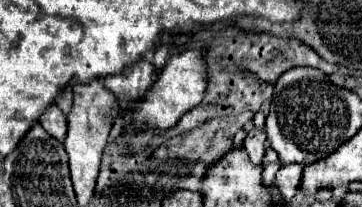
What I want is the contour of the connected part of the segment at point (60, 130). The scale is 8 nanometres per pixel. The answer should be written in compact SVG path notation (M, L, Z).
M52 105L50 109L46 109L40 115L40 125L46 129L48 135L52 135L58 141L64 141L64 137L66 137L66 117L62 115L62 111L56 105Z

